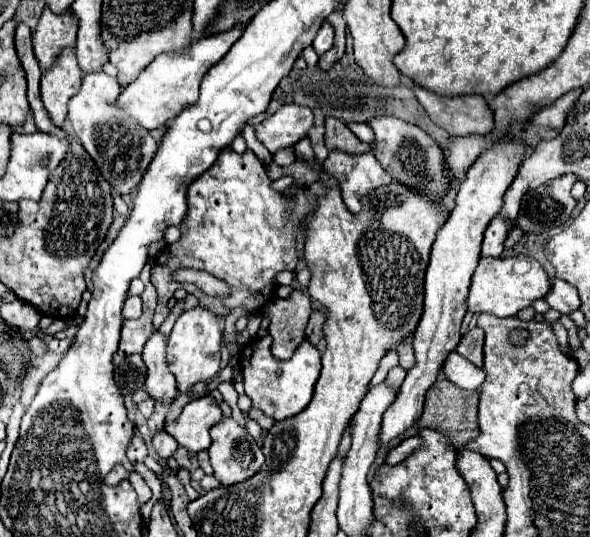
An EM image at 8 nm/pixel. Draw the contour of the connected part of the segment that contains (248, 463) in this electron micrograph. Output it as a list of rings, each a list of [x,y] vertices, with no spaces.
[[[224,417],[218,425],[210,429],[212,435],[212,445],[208,447],[210,453],[210,463],[214,469],[214,477],[224,485],[236,485],[246,479],[250,479],[258,469],[264,465],[264,455],[262,449],[258,447],[256,439],[252,439],[244,427],[240,427],[232,417]]]

